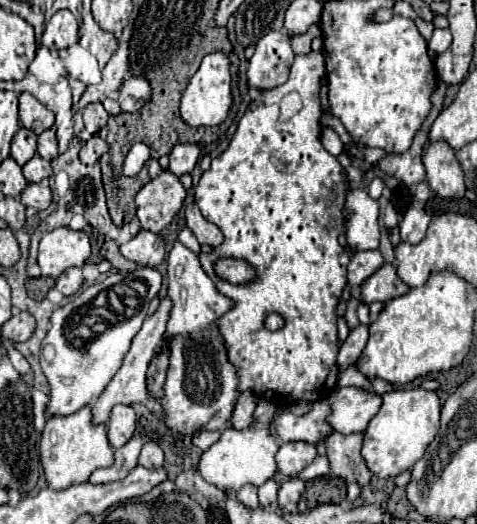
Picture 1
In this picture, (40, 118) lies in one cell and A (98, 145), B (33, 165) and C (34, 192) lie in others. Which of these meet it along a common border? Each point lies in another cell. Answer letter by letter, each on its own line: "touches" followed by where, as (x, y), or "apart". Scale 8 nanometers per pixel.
A: apart
B: apart
C: apart

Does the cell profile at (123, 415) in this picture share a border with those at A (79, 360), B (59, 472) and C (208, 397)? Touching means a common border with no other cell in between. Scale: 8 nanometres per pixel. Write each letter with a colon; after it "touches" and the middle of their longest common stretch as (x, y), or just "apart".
A: apart
B: touches (107, 438)
C: apart

